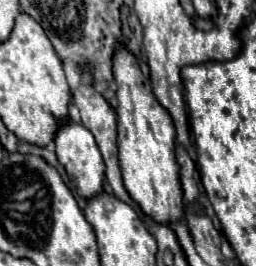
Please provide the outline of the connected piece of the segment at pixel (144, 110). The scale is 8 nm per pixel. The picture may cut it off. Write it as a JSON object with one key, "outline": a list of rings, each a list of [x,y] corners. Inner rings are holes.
{"outline":[[[119,44],[113,54],[113,78],[117,82],[117,146],[125,188],[131,198],[157,222],[171,222],[181,214],[179,164],[175,160],[175,126],[169,112],[151,92],[135,54]]]}

